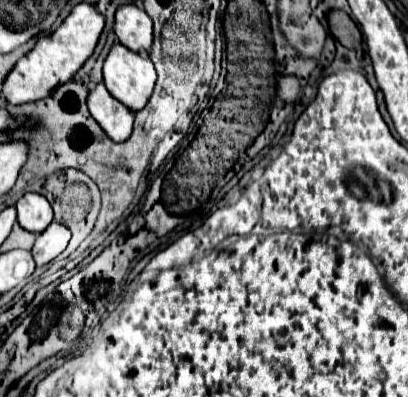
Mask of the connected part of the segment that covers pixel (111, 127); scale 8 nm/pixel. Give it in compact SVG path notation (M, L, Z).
M97 84L87 98L91 116L99 122L99 126L105 130L105 134L115 140L123 142L131 136L133 130L133 112L123 106L119 100L115 100L105 84Z

